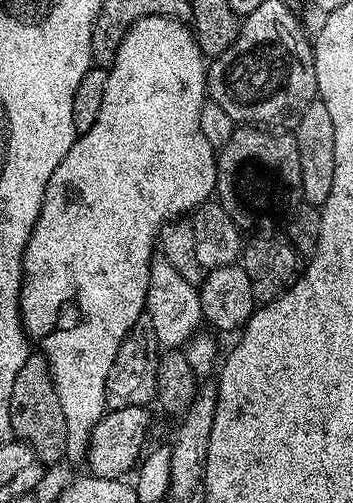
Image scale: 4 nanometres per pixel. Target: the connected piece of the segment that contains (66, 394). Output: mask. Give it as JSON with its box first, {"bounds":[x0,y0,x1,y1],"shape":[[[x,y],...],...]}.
{"bounds":[21,17,217,459],"shape":[[[175,17],[139,19],[125,33],[125,38],[119,43],[119,51],[112,65],[108,66],[107,87],[103,87],[103,107],[99,107],[99,119],[95,119],[95,123],[91,123],[91,131],[80,134],[74,141],[71,151],[63,155],[63,163],[55,167],[45,188],[41,214],[25,245],[25,272],[21,279],[21,322],[25,328],[25,336],[45,356],[49,364],[55,391],[63,407],[63,419],[67,423],[69,440],[65,442],[65,452],[70,458],[72,456],[77,459],[84,458],[91,431],[95,423],[99,423],[99,419],[107,411],[105,396],[107,375],[111,371],[111,363],[115,363],[115,355],[119,355],[119,347],[123,339],[145,313],[149,268],[155,260],[155,246],[158,244],[161,228],[174,219],[181,219],[192,214],[198,205],[202,205],[204,201],[214,196],[217,188],[217,153],[214,146],[209,145],[207,139],[203,137],[203,131],[199,131],[199,111],[206,100],[207,65],[203,60],[201,48],[197,46],[197,39],[193,36],[192,28]]]}

